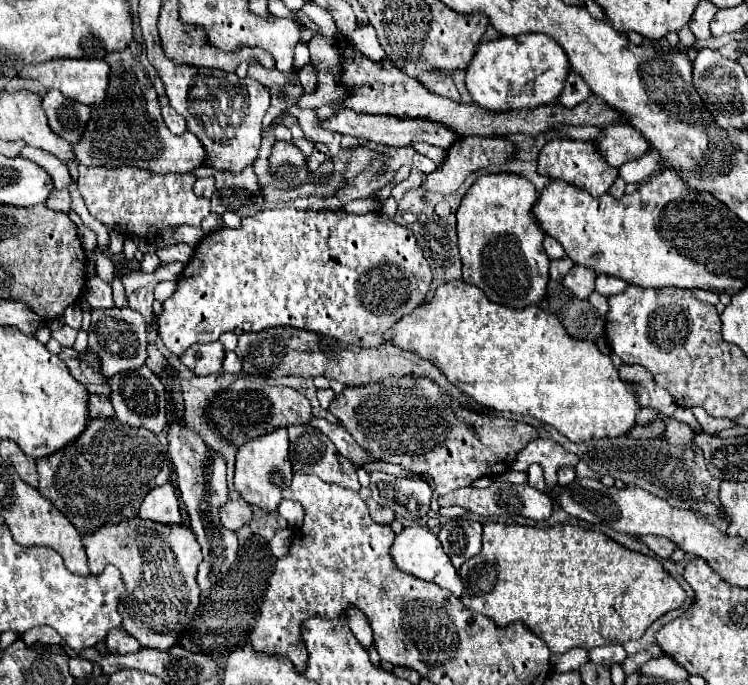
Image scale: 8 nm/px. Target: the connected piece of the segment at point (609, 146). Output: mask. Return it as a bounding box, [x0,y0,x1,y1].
[594,124,650,168]

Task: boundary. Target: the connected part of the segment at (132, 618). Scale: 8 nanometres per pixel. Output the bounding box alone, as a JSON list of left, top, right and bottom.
[82,518,202,650]

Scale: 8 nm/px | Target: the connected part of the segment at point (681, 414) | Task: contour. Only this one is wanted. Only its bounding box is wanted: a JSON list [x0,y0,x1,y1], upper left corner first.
[673,406,702,434]

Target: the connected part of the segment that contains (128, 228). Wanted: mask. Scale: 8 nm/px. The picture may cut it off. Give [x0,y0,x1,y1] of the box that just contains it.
[78,166,210,236]

